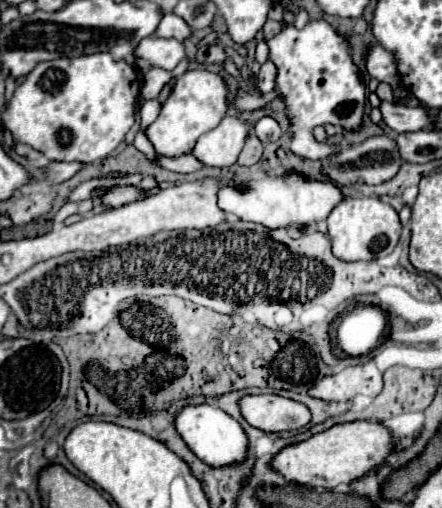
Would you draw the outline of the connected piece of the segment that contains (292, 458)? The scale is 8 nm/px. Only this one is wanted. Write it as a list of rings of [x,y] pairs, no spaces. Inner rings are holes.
[[[350,421],[332,425],[330,429],[320,431],[306,441],[286,445],[274,455],[272,469],[286,481],[294,481],[298,485],[334,489],[338,485],[348,485],[350,481],[382,465],[390,451],[392,439],[384,425],[368,421]]]

